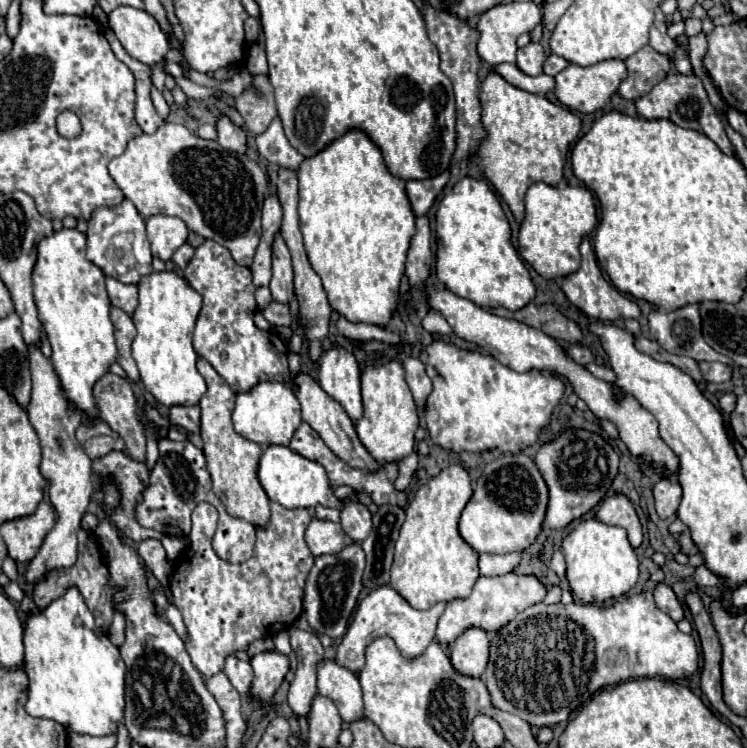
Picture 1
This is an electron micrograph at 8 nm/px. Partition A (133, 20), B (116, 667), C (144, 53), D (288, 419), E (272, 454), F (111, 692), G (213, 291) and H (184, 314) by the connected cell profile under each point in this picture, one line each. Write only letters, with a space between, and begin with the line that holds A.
A C
B F
D
E
G
H

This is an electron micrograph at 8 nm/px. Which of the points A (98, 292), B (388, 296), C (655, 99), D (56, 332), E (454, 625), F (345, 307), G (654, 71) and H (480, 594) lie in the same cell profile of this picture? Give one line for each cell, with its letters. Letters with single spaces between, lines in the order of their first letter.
A D
B F
C
E H
G

